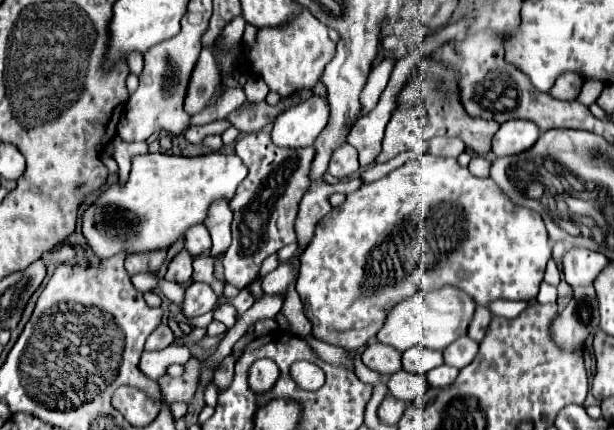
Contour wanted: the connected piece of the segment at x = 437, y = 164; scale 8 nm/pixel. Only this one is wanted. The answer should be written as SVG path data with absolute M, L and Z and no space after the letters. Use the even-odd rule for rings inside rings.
M423 154L385 178L347 194L341 206L319 220L315 236L301 256L297 292L305 302L305 316L313 322L317 338L337 344L337 330L361 330L373 322L381 324L393 304L417 290L453 284L481 306L499 298L527 302L537 296L549 258L551 244L541 216L513 204L491 178L473 176L455 158Z

